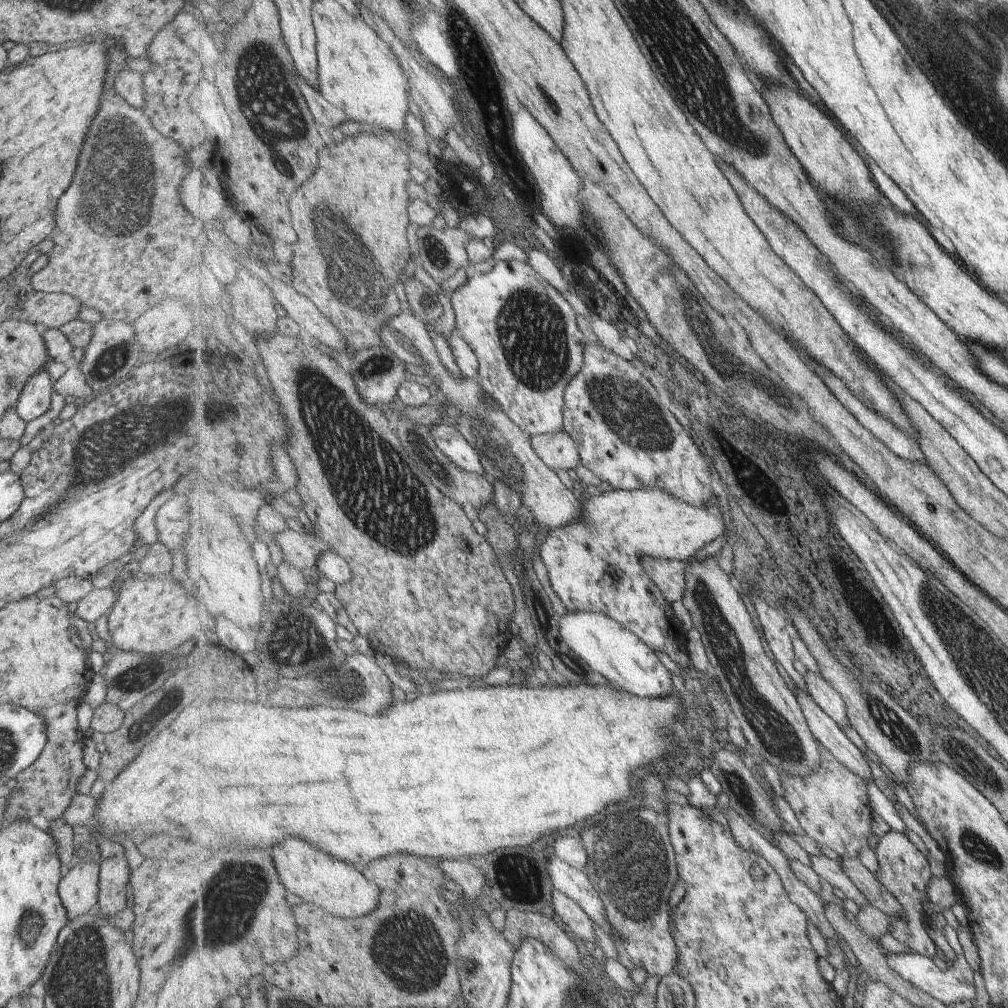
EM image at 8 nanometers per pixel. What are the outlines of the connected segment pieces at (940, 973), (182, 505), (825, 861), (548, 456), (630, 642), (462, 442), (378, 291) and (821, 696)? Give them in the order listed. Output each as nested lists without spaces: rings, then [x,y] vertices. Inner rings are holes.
[[[906,952],[906,954],[892,954],[886,958],[888,967],[896,971],[904,980],[911,982],[916,988],[930,994],[934,998],[946,1004],[970,1002],[976,996],[976,987],[974,984],[974,971],[972,969],[964,970],[951,967],[941,969],[934,964],[930,956],[922,955],[918,952]]]
[[[176,496],[162,504],[156,514],[156,526],[158,526],[159,540],[170,550],[178,548],[182,542],[182,532],[186,528],[186,498]]]
[[[823,854],[820,856],[811,855],[810,861],[812,868],[818,872],[820,877],[828,880],[832,886],[840,889],[848,899],[856,902],[859,908],[870,904],[868,898],[866,898],[866,894],[860,892],[860,888],[856,886],[856,882],[854,882],[854,880],[850,878],[850,874],[844,870],[843,864]]]
[[[560,432],[560,435],[556,434],[549,436],[538,436],[536,439],[537,447],[540,451],[540,456],[551,468],[558,468],[558,470],[575,470],[580,464],[583,464],[583,459],[580,453],[580,448],[576,443],[576,440],[567,432]]]
[[[570,613],[561,621],[569,645],[593,670],[613,685],[646,698],[664,698],[674,692],[674,680],[668,666],[638,634],[604,613]]]
[[[444,422],[436,424],[432,428],[438,446],[442,448],[444,454],[448,454],[456,462],[456,465],[467,472],[472,472],[472,474],[480,474],[480,476],[490,478],[490,475],[485,474],[484,462],[480,460],[477,448],[468,441],[468,438],[458,428],[448,426]]]
[[[382,130],[380,134],[368,134],[367,132],[359,132],[356,135],[350,137],[344,137],[342,142],[334,143],[332,147],[322,148],[320,152],[320,169],[311,179],[306,180],[304,184],[299,185],[298,190],[290,196],[290,210],[292,210],[292,228],[294,228],[298,238],[291,244],[293,250],[293,257],[290,261],[290,266],[293,274],[292,286],[299,292],[302,292],[304,296],[312,298],[320,309],[330,320],[336,322],[336,326],[342,330],[342,334],[348,338],[352,350],[352,359],[345,355],[334,354],[334,350],[326,348],[317,344],[325,353],[336,358],[339,362],[348,366],[349,362],[354,360],[357,355],[365,349],[374,348],[374,346],[387,346],[382,338],[382,330],[380,328],[384,326],[386,322],[391,321],[396,314],[400,314],[405,309],[404,298],[400,298],[400,282],[404,283],[405,271],[408,270],[408,262],[412,262],[414,255],[412,254],[412,198],[410,198],[410,190],[408,190],[408,183],[412,182],[412,162],[410,162],[410,156],[404,152],[406,150],[406,144],[402,140],[398,140],[396,136],[384,136],[388,134],[388,130]]]
[[[811,671],[806,675],[806,681],[808,686],[810,686],[809,692],[812,694],[812,697],[824,708],[825,712],[830,714],[831,718],[834,718],[842,728],[852,726],[846,700],[844,700],[842,694],[836,690],[832,683],[825,680],[824,676]]]

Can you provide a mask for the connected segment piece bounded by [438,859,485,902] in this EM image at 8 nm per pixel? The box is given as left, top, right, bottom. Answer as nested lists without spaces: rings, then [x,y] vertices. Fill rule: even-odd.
[[[444,859],[438,861],[444,876],[462,887],[464,898],[475,901],[485,884],[485,876],[468,859]]]

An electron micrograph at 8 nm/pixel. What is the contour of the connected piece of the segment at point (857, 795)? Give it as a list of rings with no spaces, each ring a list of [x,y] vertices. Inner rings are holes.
[[[822,742],[820,746],[824,750],[824,762],[820,764],[820,770],[812,772],[810,776],[778,771],[785,789],[784,798],[794,808],[799,823],[809,836],[843,858],[860,858],[860,851],[868,846],[872,834],[872,809],[867,784],[856,772],[840,762]]]

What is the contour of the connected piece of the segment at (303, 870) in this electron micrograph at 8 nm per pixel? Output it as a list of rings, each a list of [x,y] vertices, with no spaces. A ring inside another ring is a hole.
[[[288,838],[288,842],[276,846],[274,862],[280,866],[280,878],[284,878],[286,888],[301,896],[304,902],[313,902],[327,912],[340,916],[340,918],[360,918],[374,912],[381,901],[381,890],[365,874],[360,867],[350,866],[340,862],[312,844],[300,838]]]

